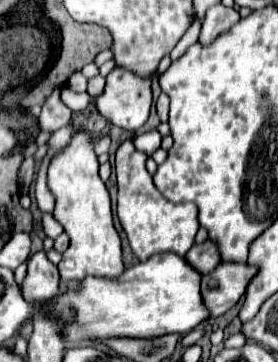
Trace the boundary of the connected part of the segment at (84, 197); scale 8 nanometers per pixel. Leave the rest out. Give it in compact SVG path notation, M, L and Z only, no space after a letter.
M70 122L72 138L66 148L62 148L48 166L48 188L56 198L54 216L64 226L64 232L70 236L70 246L62 254L58 264L60 270L60 290L72 278L82 280L88 274L94 276L118 276L124 270L120 236L112 222L110 196L104 182L98 176L98 160L94 154L96 136L82 128L78 122Z

